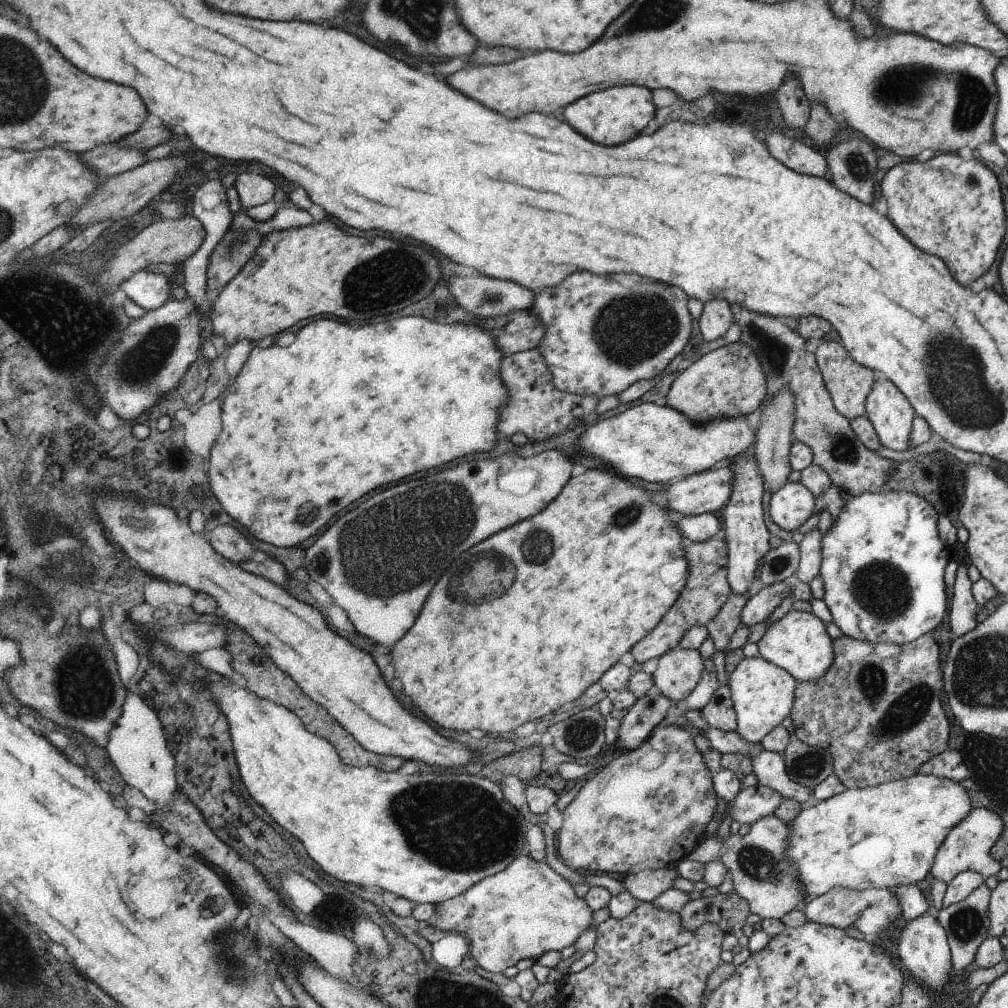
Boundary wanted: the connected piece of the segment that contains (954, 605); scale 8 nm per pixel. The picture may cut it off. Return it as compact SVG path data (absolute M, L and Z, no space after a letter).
M967 566L958 567L953 587L952 600L950 600L946 618L950 622L952 632L962 636L977 625L976 615L980 609L971 591L973 582L970 580Z

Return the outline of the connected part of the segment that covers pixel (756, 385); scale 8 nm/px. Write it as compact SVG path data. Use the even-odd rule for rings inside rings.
M732 343L702 354L684 372L676 374L666 404L699 423L716 417L748 415L760 407L769 394L770 380L759 356L746 343Z

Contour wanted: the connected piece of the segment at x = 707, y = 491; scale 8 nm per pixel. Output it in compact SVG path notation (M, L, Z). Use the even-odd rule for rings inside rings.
M722 466L720 469L712 468L708 472L692 475L684 482L676 482L660 496L672 502L672 508L667 509L680 512L678 516L719 514L731 499L734 482L733 468Z

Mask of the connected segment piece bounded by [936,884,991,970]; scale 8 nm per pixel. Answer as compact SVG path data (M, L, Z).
M984 884L963 901L951 904L945 910L936 912L936 920L946 931L948 944L951 948L951 961L956 970L968 968L974 962L976 950L980 948L980 944L989 937L989 928L991 927L990 911L988 911L990 899L991 890Z

